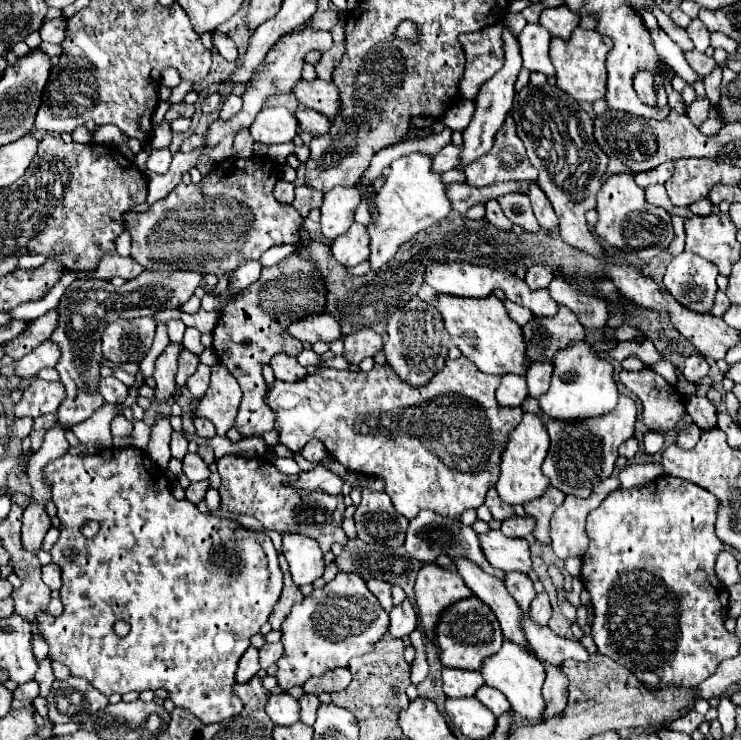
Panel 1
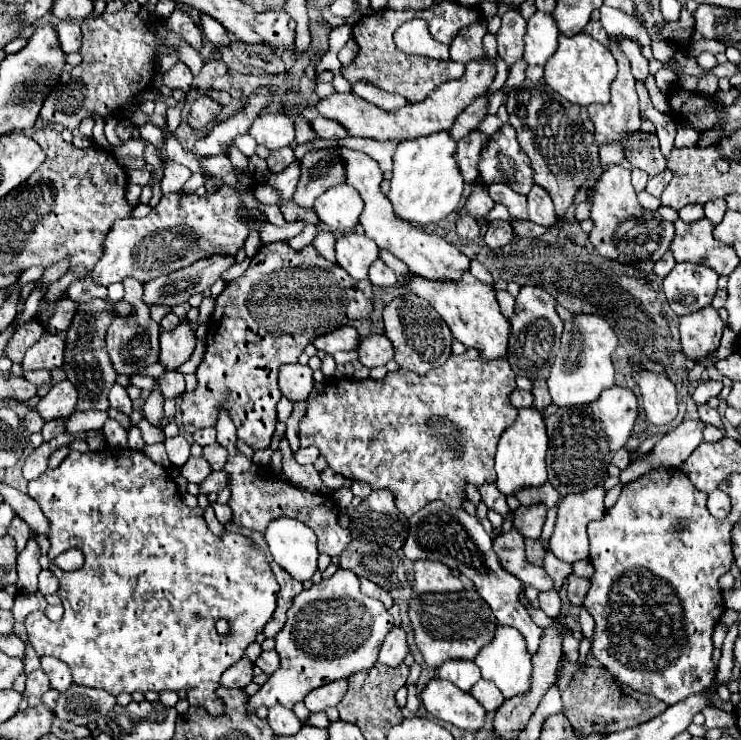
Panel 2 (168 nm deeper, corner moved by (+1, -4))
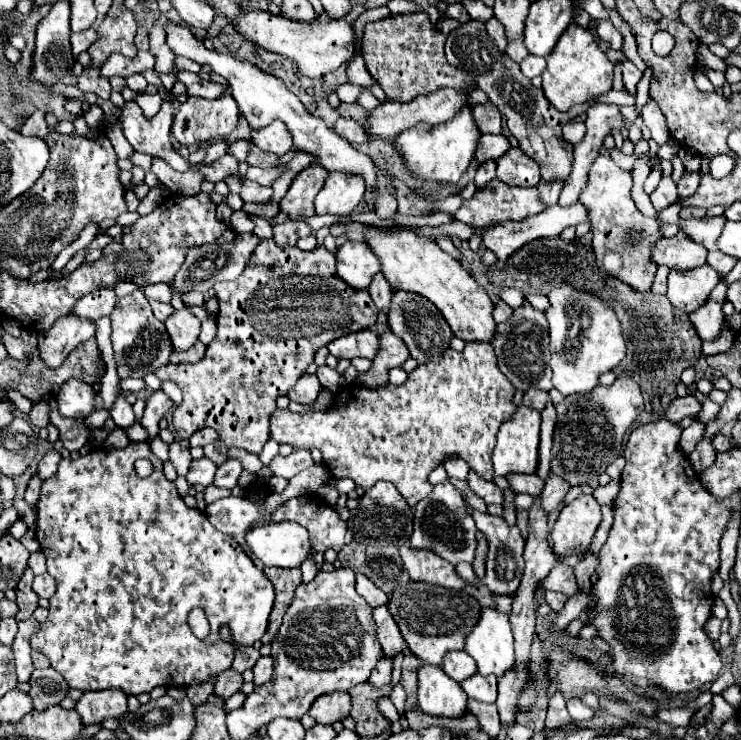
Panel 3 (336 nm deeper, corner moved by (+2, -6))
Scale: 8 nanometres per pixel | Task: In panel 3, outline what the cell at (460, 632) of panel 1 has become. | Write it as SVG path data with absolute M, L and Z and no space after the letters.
M408 581L408 587L394 591L386 607L392 619L398 623L410 651L430 665L440 665L448 651L464 649L466 633L472 631L476 619L480 617L480 603L466 591L454 591L422 581Z

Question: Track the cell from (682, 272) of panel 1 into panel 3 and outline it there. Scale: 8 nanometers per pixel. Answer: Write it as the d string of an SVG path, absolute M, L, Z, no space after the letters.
M702 265L690 271L670 271L666 297L676 309L692 313L706 303L718 279L720 275L710 265Z

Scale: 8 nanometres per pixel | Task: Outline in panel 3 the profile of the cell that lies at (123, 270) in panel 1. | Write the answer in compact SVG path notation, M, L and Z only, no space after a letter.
M134 291L116 303L116 313L110 315L112 319L112 343L118 363L118 375L126 377L146 377L154 373L158 367L166 365L172 355L172 343L168 339L168 331L162 321L158 321L152 313L150 303L146 301L144 291Z

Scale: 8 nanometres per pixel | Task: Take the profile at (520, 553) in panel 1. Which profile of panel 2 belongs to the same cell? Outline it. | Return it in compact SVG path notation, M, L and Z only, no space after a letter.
M512 528L509 532L502 534L493 541L494 543L497 545L493 545L493 551L499 557L499 563L503 565L505 571L509 571L519 581L539 591L551 589L549 575L541 567L535 567L525 559L524 537L517 529Z

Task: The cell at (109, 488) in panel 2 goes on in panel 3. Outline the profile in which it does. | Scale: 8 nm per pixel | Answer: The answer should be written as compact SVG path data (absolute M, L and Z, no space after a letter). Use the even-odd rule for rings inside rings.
M138 441L138 443L128 443L128 447L124 449L114 449L114 447L100 447L100 449L92 449L88 455L84 457L76 457L76 459L62 459L58 465L58 471L46 479L42 483L42 493L40 493L40 501L36 505L36 513L38 513L38 521L36 521L36 539L42 547L42 553L46 555L46 565L48 565L48 573L56 579L56 595L50 599L50 615L48 619L42 623L40 631L30 639L32 647L40 653L44 653L50 659L50 665L64 675L64 679L68 681L68 685L72 689L80 689L80 691L102 691L102 689L110 689L110 687L120 687L122 691L126 691L128 695L140 695L140 693L150 693L154 687L184 687L190 685L192 681L200 681L206 683L210 677L220 675L224 669L230 669L232 659L234 659L234 647L248 647L252 643L256 643L258 639L262 639L266 625L268 625L268 615L272 611L272 603L274 603L274 587L272 583L264 577L264 573L250 561L250 557L242 551L242 547L234 541L234 537L220 533L206 517L206 513L198 511L198 509L190 509L184 499L178 495L174 483L170 483L164 477L162 471L162 461L152 453L148 441ZM136 459L150 459L154 465L154 471L150 477L140 479L134 471L134 461ZM194 607L202 607L208 621L210 621L210 637L206 641L200 641L194 637L194 633L188 627L188 613ZM228 625L230 629L230 639L222 639L220 637L220 629Z

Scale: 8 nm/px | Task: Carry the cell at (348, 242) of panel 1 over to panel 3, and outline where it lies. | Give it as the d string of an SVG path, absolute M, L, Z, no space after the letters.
M346 241L336 251L336 269L342 281L354 289L366 289L372 277L380 271L380 261L366 243Z

